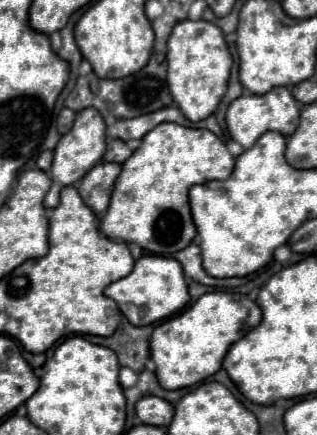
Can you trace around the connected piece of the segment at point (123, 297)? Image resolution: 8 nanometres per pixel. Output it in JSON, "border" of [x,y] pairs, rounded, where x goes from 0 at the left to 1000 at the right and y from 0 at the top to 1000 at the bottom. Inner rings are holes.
{"border":[[[457,586],[426,600],[426,618],[401,637],[338,655],[331,678],[375,701],[413,747],[483,747],[562,722],[599,697],[593,655],[565,600],[502,586]]]}

